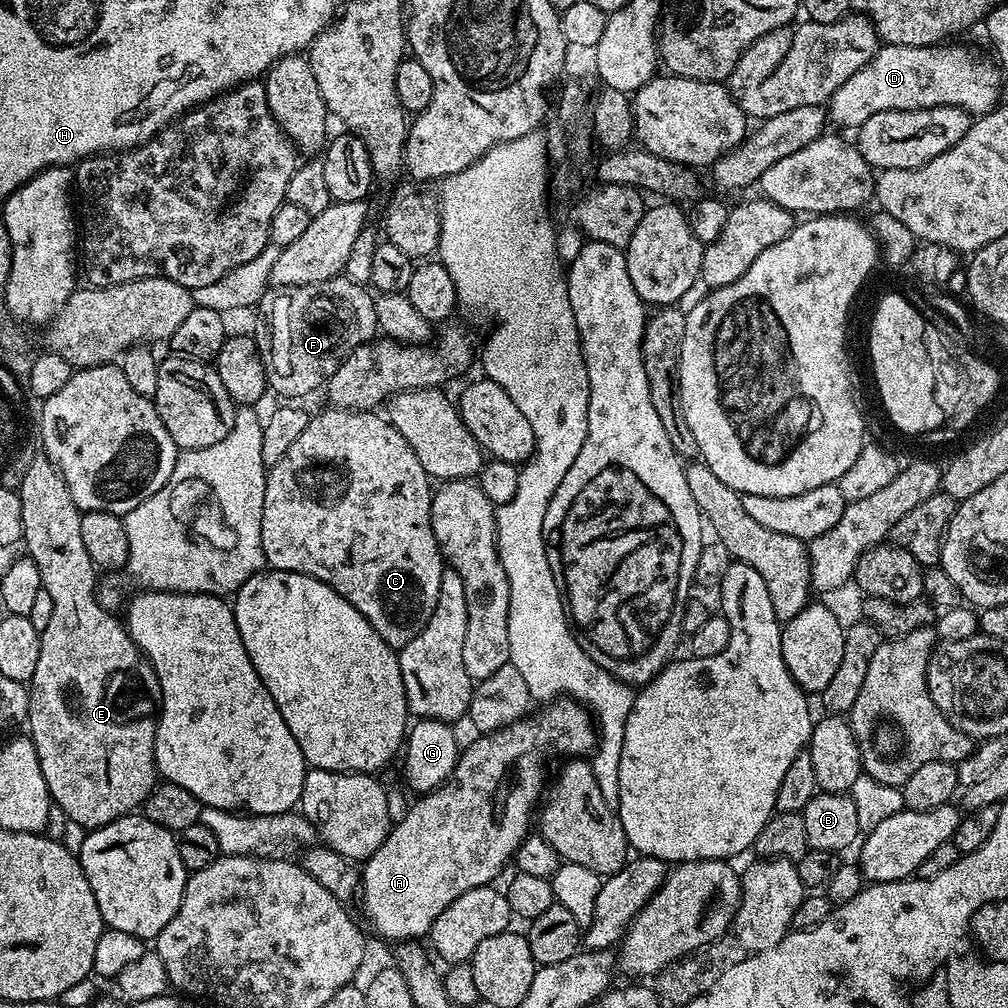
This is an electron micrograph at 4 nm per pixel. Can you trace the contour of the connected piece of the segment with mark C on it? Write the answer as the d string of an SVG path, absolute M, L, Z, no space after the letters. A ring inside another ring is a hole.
M328 406L325 409L325 412L320 412L317 416L313 415L309 419L306 430L302 430L302 435L294 441L294 446L290 446L290 450L286 450L282 462L271 465L267 469L268 481L264 487L264 505L262 506L264 562L269 569L277 572L306 574L320 580L323 584L329 584L334 591L342 594L342 598L346 598L346 602L350 602L350 606L354 606L354 610L358 610L358 614L362 614L362 618L366 618L366 622L370 622L372 629L390 647L399 650L414 638L418 638L418 634L422 634L422 630L426 630L426 626L434 614L434 606L438 606L438 594L442 586L442 574L446 567L446 561L440 552L432 529L434 484L422 466L422 462L418 462L418 454L414 454L410 442L406 442L406 438L402 438L402 434L398 434L395 426L383 415L372 410L357 412L350 408L335 406Z

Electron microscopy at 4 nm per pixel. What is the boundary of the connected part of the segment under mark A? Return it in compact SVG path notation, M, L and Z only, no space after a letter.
M562 698L545 708L548 709L536 717L519 720L497 732L477 735L477 740L459 753L452 776L439 788L417 799L420 801L409 807L406 818L395 821L386 842L374 850L369 860L363 861L359 895L362 900L364 896L364 912L382 939L419 941L419 936L427 937L431 933L434 918L438 918L454 898L471 888L491 885L495 881L492 879L507 864L509 867L518 846L522 846L530 834L528 827L531 824L533 827L534 813L546 792L544 763L555 756L584 758L595 749L598 732L592 714L586 708Z

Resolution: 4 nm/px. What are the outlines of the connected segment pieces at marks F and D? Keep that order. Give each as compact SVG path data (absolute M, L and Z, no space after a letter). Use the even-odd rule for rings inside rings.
M343 274L326 278L322 282L277 284L269 287L258 305L262 328L268 331L264 344L262 340L262 355L264 367L268 371L269 389L280 398L296 398L292 396L308 396L319 384L320 387L327 385L342 361L358 346L368 343L377 335L375 305L373 293L365 285L354 282Z
M954 42L945 43L943 46L894 46L884 44L876 57L854 74L845 84L832 95L830 101L830 116L844 128L859 129L874 114L889 112L890 110L922 110L936 106L954 106L969 112L973 117L979 118L986 112L1001 103L1000 91L1004 88L1005 77L1002 75L997 61L974 60L966 50L954 45Z

